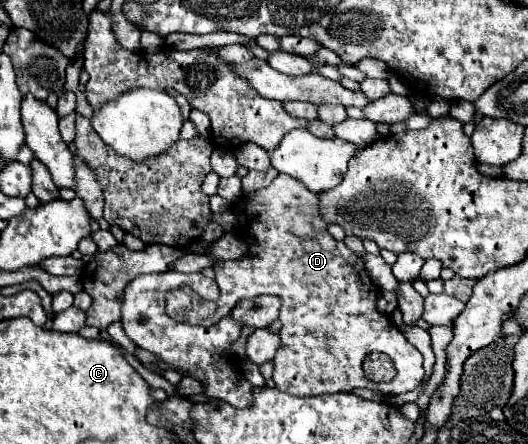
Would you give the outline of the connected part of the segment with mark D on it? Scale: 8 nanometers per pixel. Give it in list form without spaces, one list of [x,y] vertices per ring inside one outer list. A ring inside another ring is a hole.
[[[278,175],[268,187],[258,189],[254,193],[242,193],[238,205],[234,203],[232,213],[238,215],[238,225],[242,233],[250,233],[246,239],[248,253],[240,259],[217,262],[214,267],[215,281],[220,290],[218,301],[200,301],[194,303],[194,295],[190,289],[174,289],[166,295],[166,313],[182,323],[190,325],[214,325],[242,301],[254,299],[258,295],[276,295],[282,299],[280,309],[280,347],[274,355],[274,383],[280,391],[300,397],[322,395],[322,393],[338,393],[338,391],[354,391],[358,387],[372,389],[382,395],[400,395],[406,391],[414,391],[424,381],[424,367],[420,351],[406,341],[396,325],[392,325],[388,315],[382,315],[376,307],[378,287],[372,283],[370,275],[366,275],[364,259],[348,249],[344,241],[336,241],[328,229],[324,219],[320,217],[318,195],[308,191],[298,179],[290,175]],[[382,351],[392,357],[396,367],[396,377],[388,383],[374,383],[364,377],[362,361],[368,353]]]

